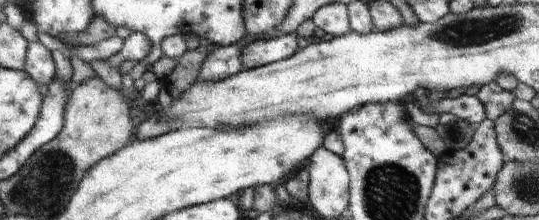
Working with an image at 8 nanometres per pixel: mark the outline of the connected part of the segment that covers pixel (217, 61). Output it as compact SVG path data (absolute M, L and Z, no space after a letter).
M246 35L245 39L234 46L216 47L208 54L200 67L199 79L201 81L220 81L228 76L236 75L243 70L240 63L240 53L246 47L248 40L254 40Z

